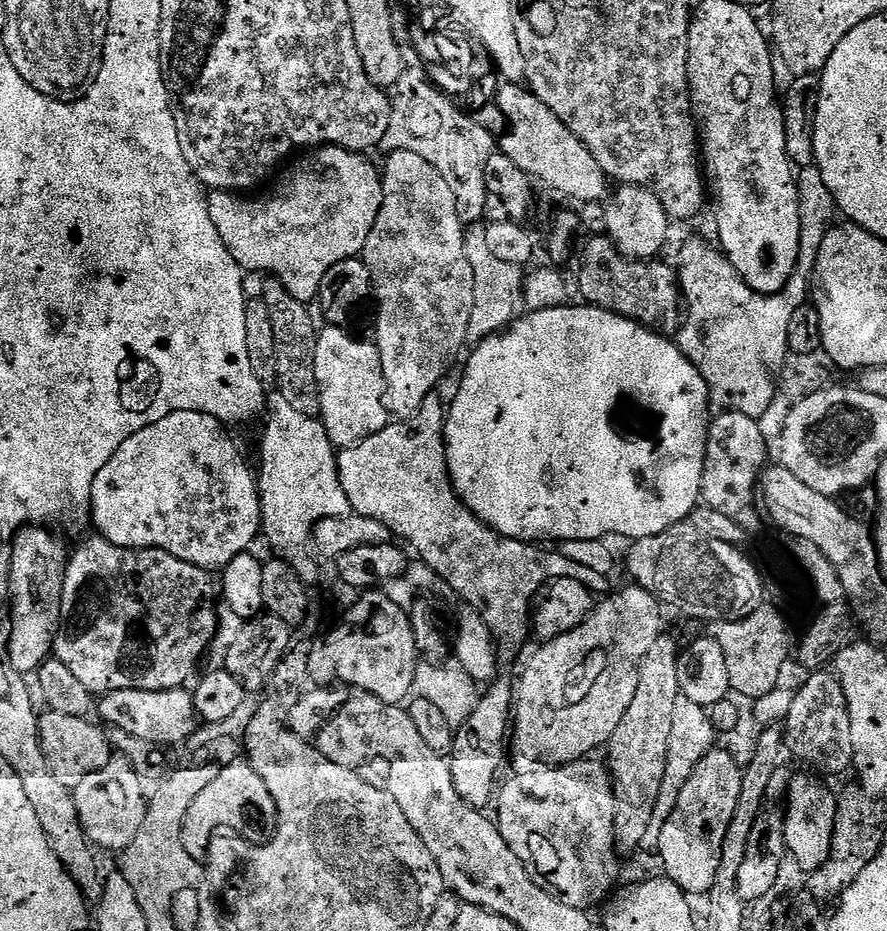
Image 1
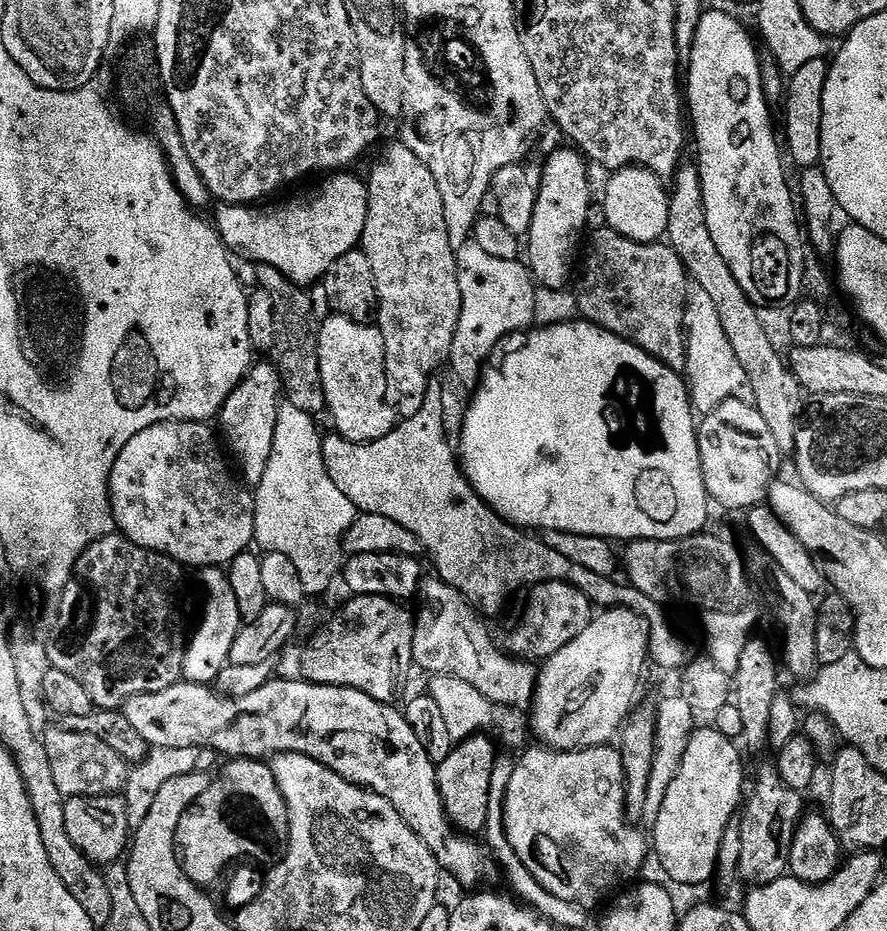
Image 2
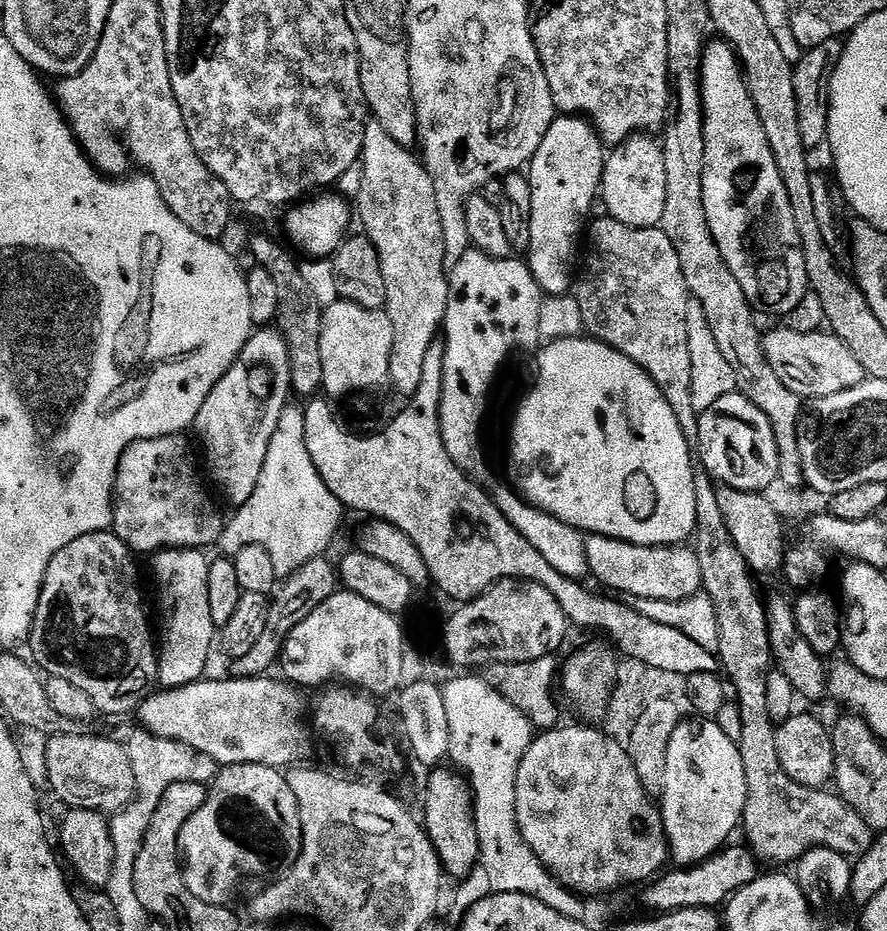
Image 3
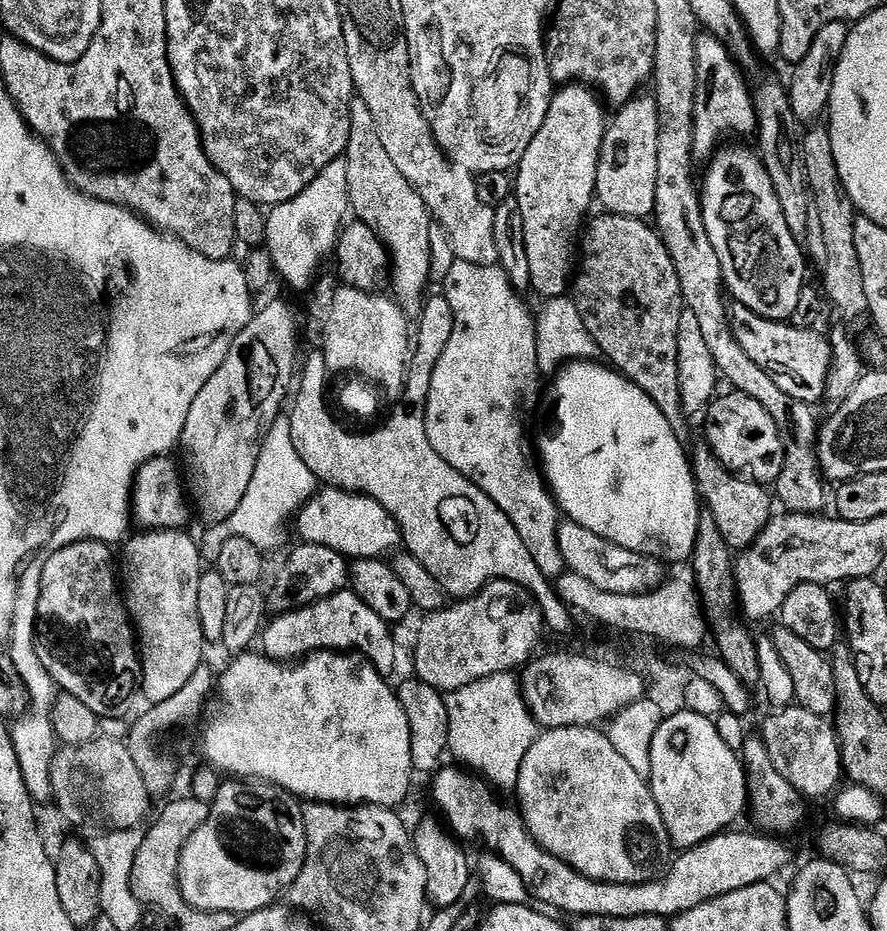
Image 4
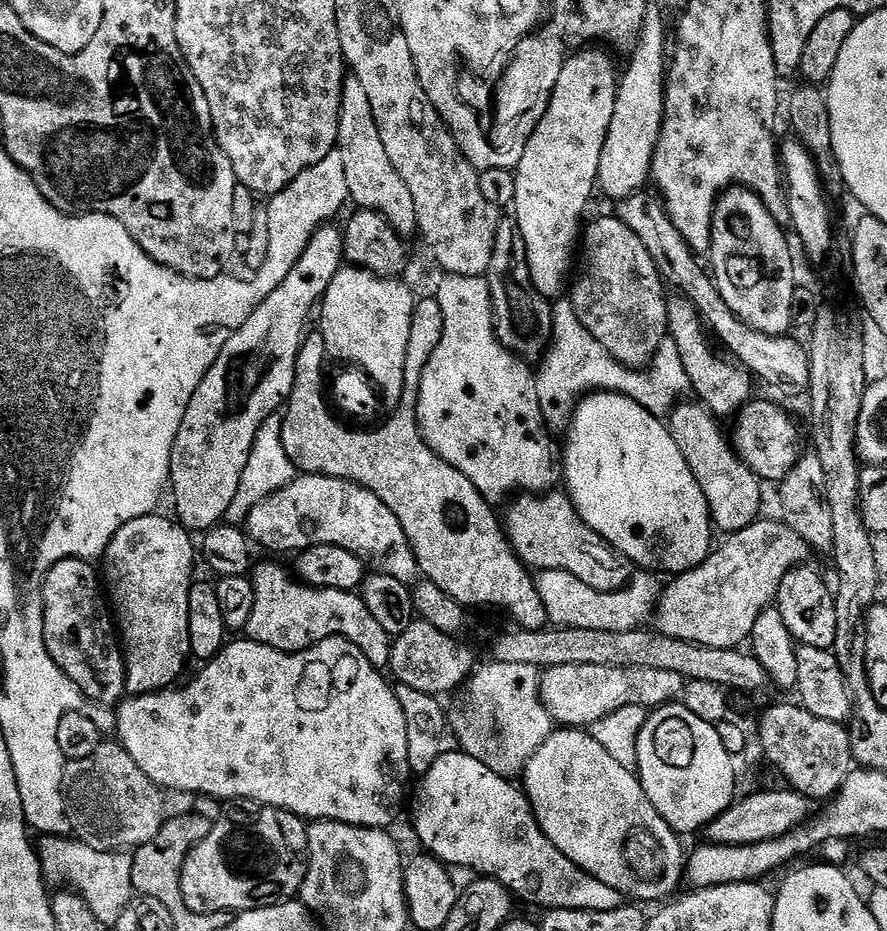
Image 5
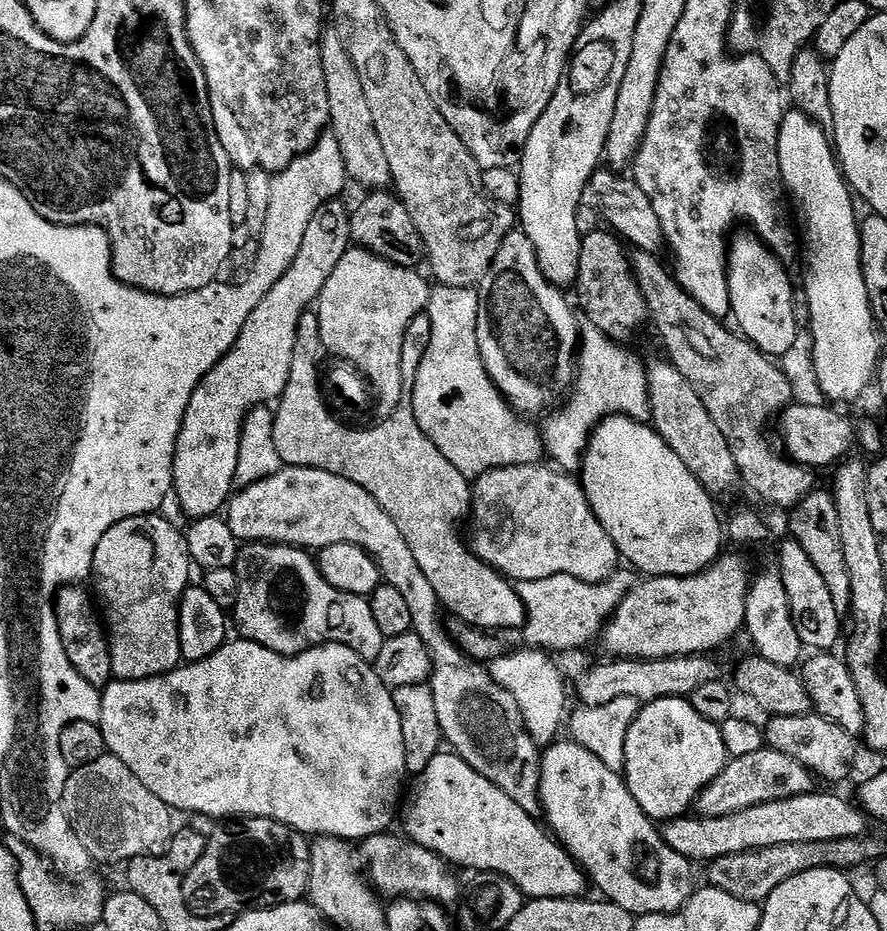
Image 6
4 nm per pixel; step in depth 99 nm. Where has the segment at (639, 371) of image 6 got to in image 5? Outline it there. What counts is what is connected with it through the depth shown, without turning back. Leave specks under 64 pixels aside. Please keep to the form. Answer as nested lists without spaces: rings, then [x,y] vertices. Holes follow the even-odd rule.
[[[561,298],[552,304],[552,338],[538,367],[540,372],[538,368],[535,373],[538,406],[542,406],[545,425],[552,434],[567,433],[577,404],[594,392],[617,392],[636,400],[638,406],[661,418],[667,417],[673,405],[687,397],[684,395],[689,395],[690,392],[686,370],[682,366],[678,350],[675,344],[665,342],[652,360],[650,370],[643,373],[644,396],[640,394],[641,373],[635,368],[620,364],[619,360],[582,326],[581,319],[577,317],[577,311],[568,298]]]

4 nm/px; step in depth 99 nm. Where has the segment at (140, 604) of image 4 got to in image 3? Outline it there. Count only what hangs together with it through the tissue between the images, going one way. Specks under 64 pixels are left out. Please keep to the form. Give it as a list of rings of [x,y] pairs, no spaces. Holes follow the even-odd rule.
[[[165,548],[151,557],[156,588],[166,603],[172,604],[164,620],[164,640],[159,641],[160,679],[165,689],[181,688],[205,679],[212,643],[217,643],[218,629],[212,619],[208,591],[211,561],[195,548]]]

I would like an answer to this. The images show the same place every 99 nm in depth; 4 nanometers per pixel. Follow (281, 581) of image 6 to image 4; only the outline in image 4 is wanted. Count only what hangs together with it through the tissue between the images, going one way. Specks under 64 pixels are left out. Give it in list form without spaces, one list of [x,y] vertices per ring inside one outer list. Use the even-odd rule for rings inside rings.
[[[351,590],[272,619],[262,629],[262,652],[269,660],[295,662],[314,652],[351,650],[369,660],[382,674],[388,674],[396,664],[396,640],[388,629],[391,628],[389,621],[378,618],[378,614],[374,614],[374,610],[370,610],[370,606]]]

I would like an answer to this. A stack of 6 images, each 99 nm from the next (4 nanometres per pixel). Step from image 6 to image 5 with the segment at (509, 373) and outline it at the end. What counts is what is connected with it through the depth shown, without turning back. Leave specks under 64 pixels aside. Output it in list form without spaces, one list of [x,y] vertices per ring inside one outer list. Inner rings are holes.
[[[514,218],[501,219],[494,242],[494,254],[486,273],[492,299],[492,314],[496,318],[496,337],[525,362],[536,362],[548,350],[552,338],[552,304],[532,285],[530,266],[526,258],[526,242],[522,242],[522,230]]]

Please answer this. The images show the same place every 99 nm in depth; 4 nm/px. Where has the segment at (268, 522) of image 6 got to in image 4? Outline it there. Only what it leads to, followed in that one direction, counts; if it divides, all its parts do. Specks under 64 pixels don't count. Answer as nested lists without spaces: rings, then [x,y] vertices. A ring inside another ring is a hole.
[[[325,487],[299,511],[295,517],[296,532],[305,544],[330,546],[349,561],[379,560],[387,552],[395,553],[401,547],[402,537],[396,519],[374,498],[359,496],[356,492],[343,492],[340,488]]]

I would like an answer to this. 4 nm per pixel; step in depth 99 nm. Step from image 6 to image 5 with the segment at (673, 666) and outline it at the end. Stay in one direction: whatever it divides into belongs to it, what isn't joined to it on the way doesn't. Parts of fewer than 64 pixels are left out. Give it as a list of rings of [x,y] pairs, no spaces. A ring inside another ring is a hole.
[[[554,666],[543,669],[540,677],[540,697],[546,710],[557,725],[565,728],[587,729],[602,718],[614,714],[622,706],[638,706],[655,710],[664,704],[681,699],[686,681],[674,674],[674,670],[642,670],[641,668],[619,668],[618,666]]]

